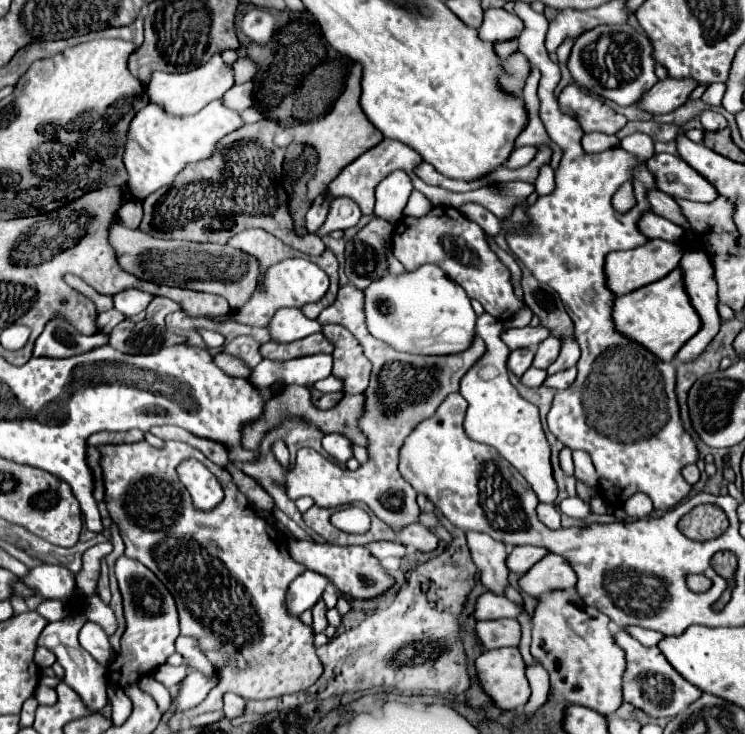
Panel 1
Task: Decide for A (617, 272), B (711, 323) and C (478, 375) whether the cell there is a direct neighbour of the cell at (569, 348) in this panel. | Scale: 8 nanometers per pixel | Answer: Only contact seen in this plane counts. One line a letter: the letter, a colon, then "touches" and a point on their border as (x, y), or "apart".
A: apart
B: apart
C: apart

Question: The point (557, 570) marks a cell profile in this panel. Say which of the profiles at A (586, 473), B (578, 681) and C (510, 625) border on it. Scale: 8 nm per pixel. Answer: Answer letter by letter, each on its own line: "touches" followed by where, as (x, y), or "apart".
A: apart
B: touches (561, 589)
C: apart

